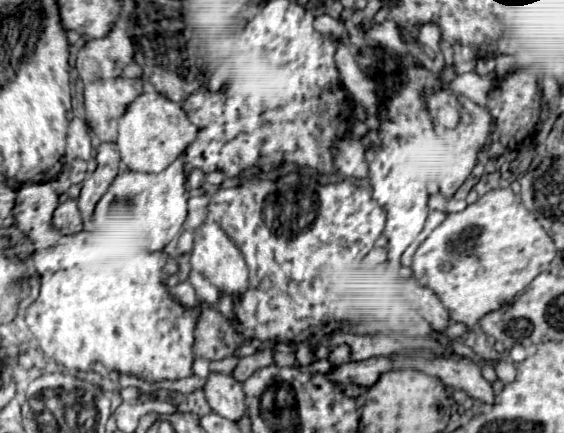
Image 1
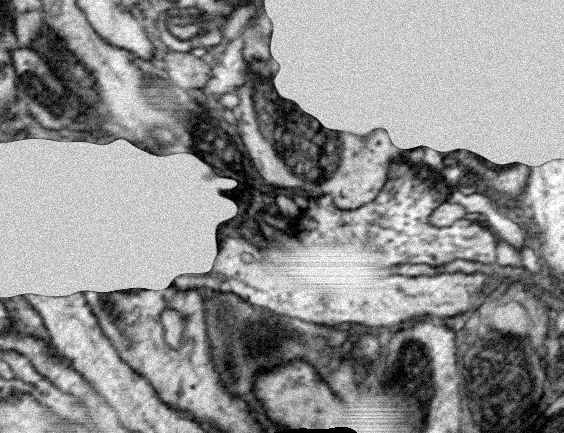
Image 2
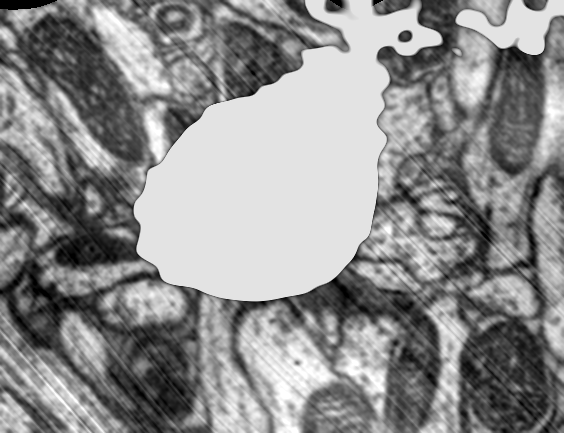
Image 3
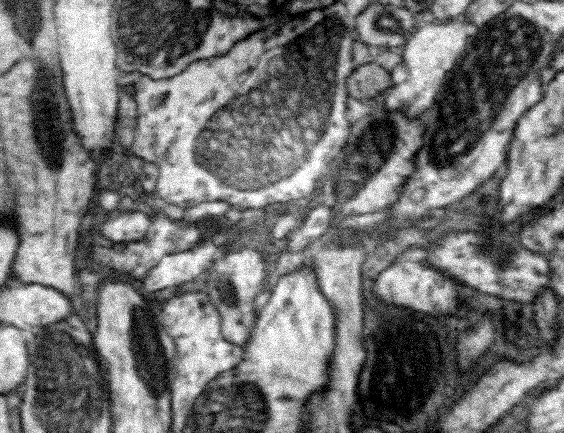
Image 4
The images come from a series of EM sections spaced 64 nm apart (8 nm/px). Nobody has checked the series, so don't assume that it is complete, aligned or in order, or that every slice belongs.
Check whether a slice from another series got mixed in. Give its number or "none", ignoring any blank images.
1

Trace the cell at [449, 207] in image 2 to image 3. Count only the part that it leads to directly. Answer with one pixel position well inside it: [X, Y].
[434, 225]

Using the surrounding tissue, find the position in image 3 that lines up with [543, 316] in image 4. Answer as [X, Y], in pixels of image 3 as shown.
[19, 317]

